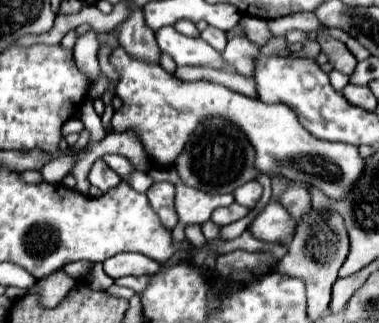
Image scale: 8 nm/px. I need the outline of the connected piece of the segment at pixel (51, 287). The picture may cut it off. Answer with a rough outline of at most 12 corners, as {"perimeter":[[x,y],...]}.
{"perimeter":[[65,271],[37,281],[45,307],[55,307],[75,285]]}

